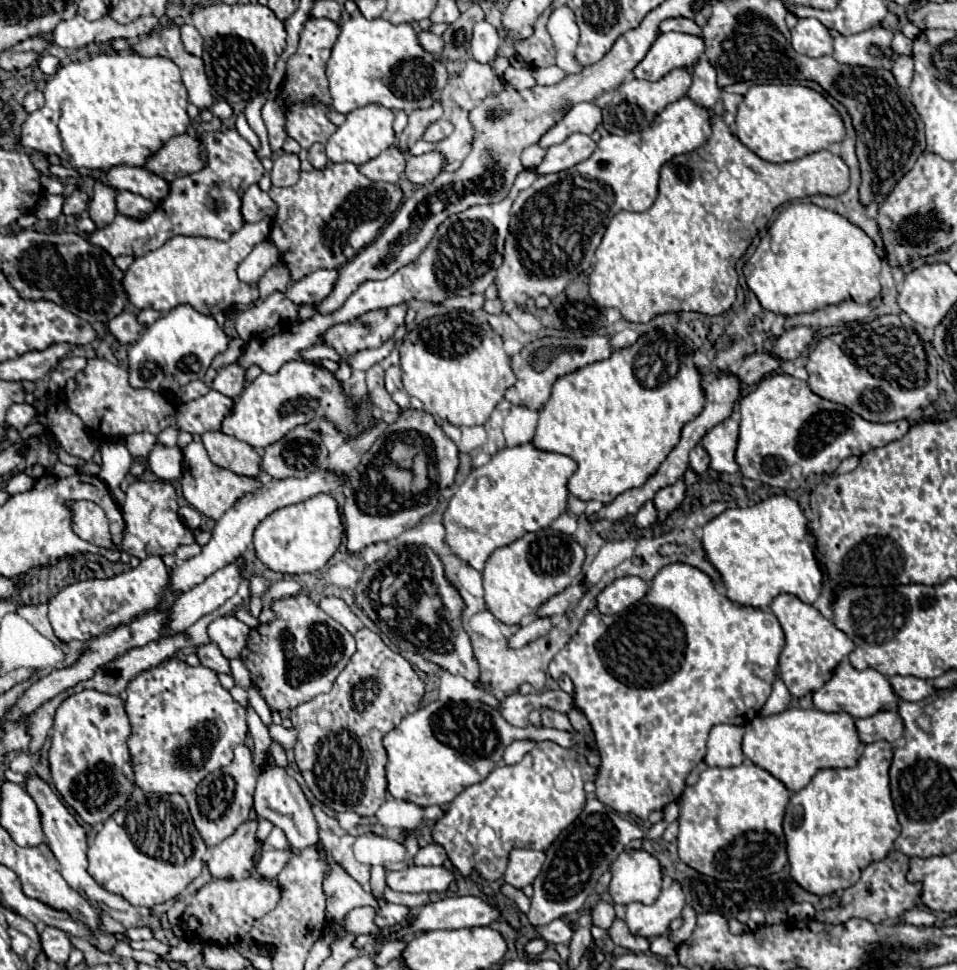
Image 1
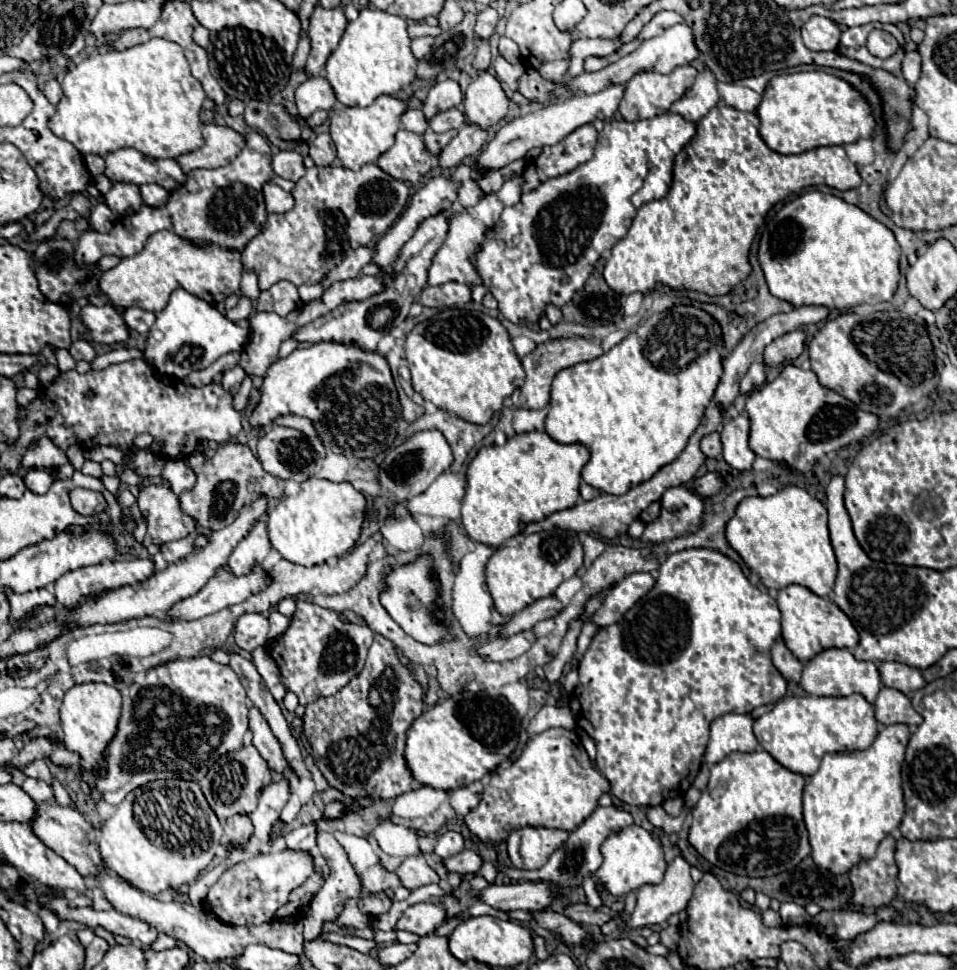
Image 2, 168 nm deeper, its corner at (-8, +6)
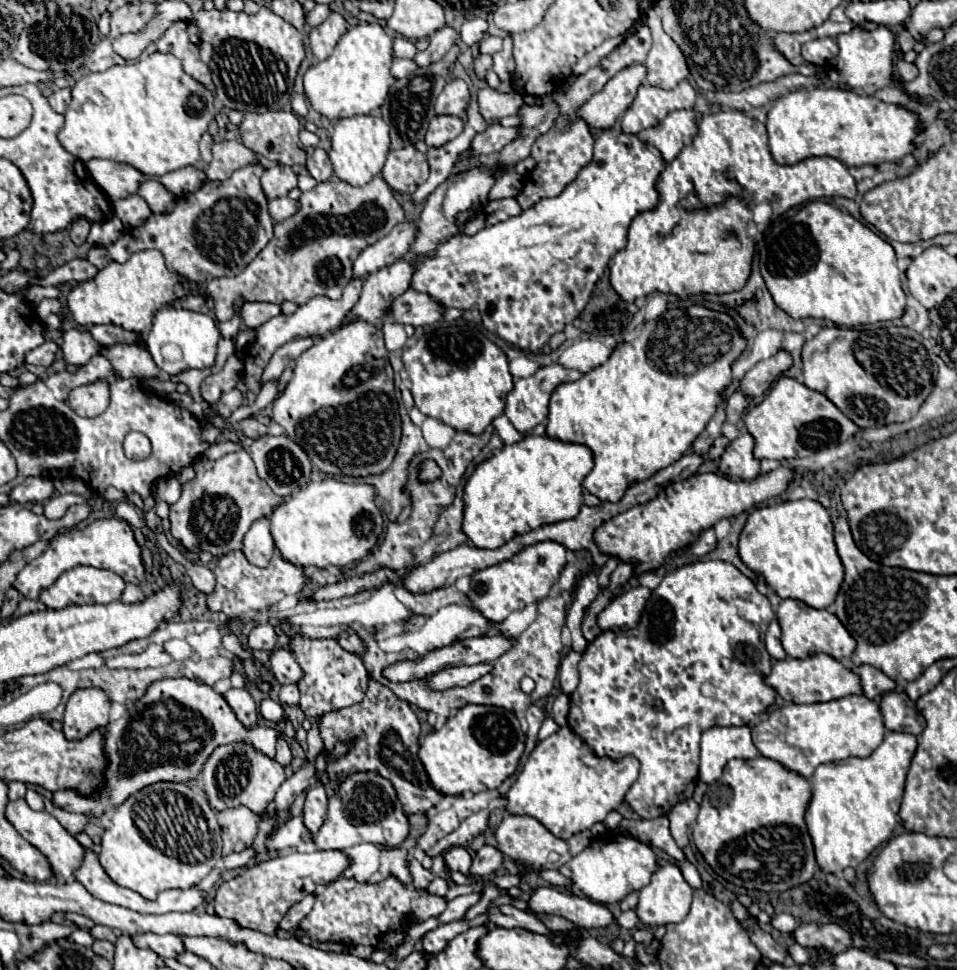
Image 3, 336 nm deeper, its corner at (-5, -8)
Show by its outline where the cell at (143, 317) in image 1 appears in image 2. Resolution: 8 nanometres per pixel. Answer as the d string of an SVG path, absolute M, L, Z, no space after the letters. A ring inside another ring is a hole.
M128 307L122 311L122 321L126 321L128 329L132 329L140 335L146 335L154 323L154 313L138 309L138 307Z

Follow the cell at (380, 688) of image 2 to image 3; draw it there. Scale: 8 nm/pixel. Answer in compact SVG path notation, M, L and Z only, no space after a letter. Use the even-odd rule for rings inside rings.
M373 677L369 679L369 689L365 699L357 705L325 713L319 719L319 733L323 737L323 751L333 751L335 743L351 743L353 747L339 759L327 761L327 775L331 781L341 785L349 775L359 771L375 771L381 777L389 779L397 791L397 799L401 801L407 813L425 813L433 805L441 801L431 783L427 783L427 773L417 759L419 749L419 719L411 705L399 699L389 687L381 685Z

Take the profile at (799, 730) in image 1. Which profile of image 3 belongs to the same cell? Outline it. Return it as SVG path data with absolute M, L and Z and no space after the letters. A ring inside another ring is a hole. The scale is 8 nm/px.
M865 695L813 705L783 705L769 709L769 717L753 727L753 743L767 759L781 763L785 769L809 779L823 763L837 763L849 757L867 757L883 741L883 717L875 701Z

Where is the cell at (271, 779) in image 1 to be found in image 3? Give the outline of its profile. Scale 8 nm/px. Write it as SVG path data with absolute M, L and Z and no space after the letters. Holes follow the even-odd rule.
M229 689L225 695L227 703L231 705L231 709L235 711L237 719L247 727L247 729L253 729L257 725L257 705L253 701L253 697L245 691L245 689Z

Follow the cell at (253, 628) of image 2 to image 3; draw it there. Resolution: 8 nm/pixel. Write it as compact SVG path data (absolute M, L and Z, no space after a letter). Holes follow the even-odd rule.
M265 623L265 625L255 625L249 633L249 643L247 647L257 651L257 649L265 649L265 651L271 651L277 643L277 633L275 633L275 627Z

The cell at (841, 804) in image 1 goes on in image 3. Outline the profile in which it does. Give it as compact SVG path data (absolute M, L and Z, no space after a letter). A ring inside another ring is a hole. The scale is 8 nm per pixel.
M889 731L869 757L849 757L843 763L825 763L815 769L809 781L813 797L805 811L805 823L823 873L835 875L847 867L857 867L881 843L889 841L899 821L905 775L915 749L915 735Z

